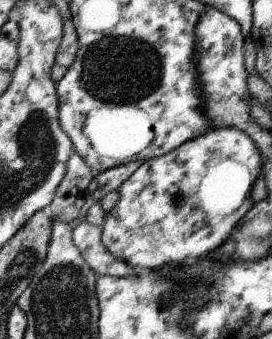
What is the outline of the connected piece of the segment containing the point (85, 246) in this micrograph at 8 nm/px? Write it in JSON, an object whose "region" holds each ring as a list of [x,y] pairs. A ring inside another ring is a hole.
{"region":[[[80,222],[73,229],[73,242],[84,255],[88,265],[92,267],[97,276],[111,275],[114,277],[126,277],[135,275],[134,268],[114,257],[103,244],[102,226]]]}

